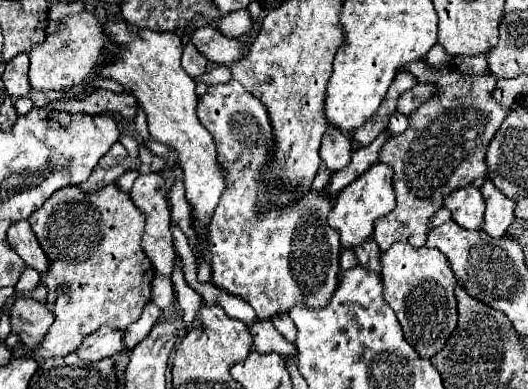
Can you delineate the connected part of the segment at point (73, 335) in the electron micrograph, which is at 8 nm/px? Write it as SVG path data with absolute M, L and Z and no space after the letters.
M115 182L95 194L83 194L79 186L65 186L29 218L29 224L51 260L43 282L49 290L59 284L69 288L67 294L57 298L55 322L33 358L67 356L99 326L127 330L129 324L139 320L145 302L151 298L155 270L141 248L145 214L135 208L127 192L117 190Z

